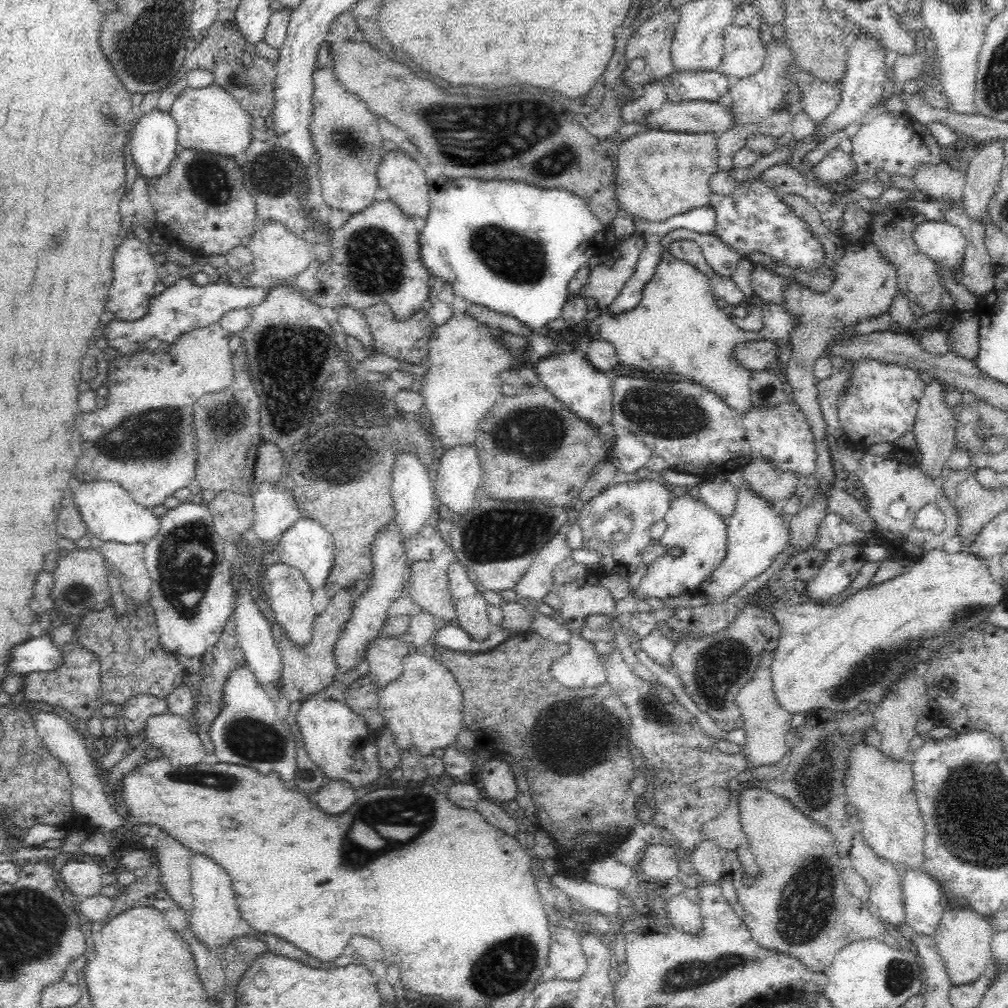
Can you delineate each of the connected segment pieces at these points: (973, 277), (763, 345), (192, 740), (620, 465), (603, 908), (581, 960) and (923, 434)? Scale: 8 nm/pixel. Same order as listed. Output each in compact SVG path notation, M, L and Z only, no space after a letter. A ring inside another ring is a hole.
M961 200L947 204L949 209L944 213L945 221L959 228L966 238L960 281L974 296L979 297L995 290L994 277L997 269L991 264L991 256L985 245L985 225L966 214Z
M771 340L744 341L733 348L732 354L752 372L766 370L768 362L777 360L779 351L777 344Z
M162 713L149 718L141 733L150 745L168 757L172 766L187 767L200 764L205 750L200 737L185 717Z
M619 432L614 440L613 450L609 452L608 461L616 466L619 473L635 473L645 467L651 458L648 445L638 440L632 433Z
M560 872L550 876L550 879L554 885L564 890L571 900L618 923L619 889L600 886L582 878L572 878Z
M558 925L558 932L551 934L548 965L554 969L556 979L564 981L580 978L587 969L587 959L581 948L582 933Z
M934 378L925 385L918 401L919 405L912 426L914 438L920 451L920 456L917 457L917 466L923 474L930 475L932 479L940 481L943 467L946 466L948 458L956 450L955 409L952 409L944 400L944 389L941 381Z

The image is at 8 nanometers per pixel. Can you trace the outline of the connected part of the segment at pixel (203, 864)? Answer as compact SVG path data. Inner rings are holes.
M198 853L193 854L190 859L193 909L188 920L196 939L206 947L217 951L235 940L234 927L241 920L238 915L239 908L228 874L210 858Z

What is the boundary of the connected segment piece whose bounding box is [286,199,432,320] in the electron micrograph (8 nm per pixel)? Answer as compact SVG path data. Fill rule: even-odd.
M390 199L374 201L356 214L330 237L330 262L326 267L313 259L302 274L287 280L287 286L299 290L310 302L324 308L349 306L361 311L368 306L385 302L396 320L406 320L424 308L429 300L431 276L424 267L418 230L415 222L407 217Z

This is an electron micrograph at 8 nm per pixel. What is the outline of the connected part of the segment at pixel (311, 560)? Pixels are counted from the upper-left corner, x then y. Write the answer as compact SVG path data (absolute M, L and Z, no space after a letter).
M300 518L292 527L283 532L275 546L279 550L281 562L299 570L306 579L309 589L313 592L322 588L328 580L330 568L334 564L333 538L320 523L308 518Z

